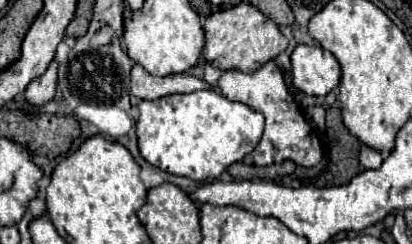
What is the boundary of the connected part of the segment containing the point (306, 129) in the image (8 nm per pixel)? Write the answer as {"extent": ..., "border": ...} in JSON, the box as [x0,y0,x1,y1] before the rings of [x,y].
{"extent":[218,61,322,167],"border":[[[268,61],[258,71],[242,73],[242,71],[224,71],[218,81],[220,93],[230,101],[240,101],[266,117],[264,135],[256,149],[244,157],[248,165],[272,165],[282,161],[294,161],[300,167],[314,167],[322,159],[322,149],[318,147],[316,135],[306,121],[302,109],[294,103],[294,97],[288,93],[282,71],[274,61]]]}

